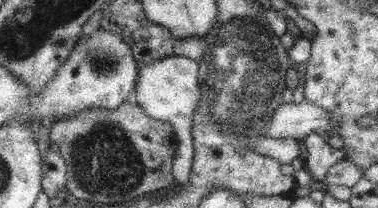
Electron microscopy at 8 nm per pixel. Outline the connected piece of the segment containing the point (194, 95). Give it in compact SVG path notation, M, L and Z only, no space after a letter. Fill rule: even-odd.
M172 56L162 61L140 64L140 68L141 77L138 78L138 88L132 100L152 118L173 124L180 140L174 156L173 176L184 187L190 182L195 162L193 118L202 96L201 63L182 56Z

